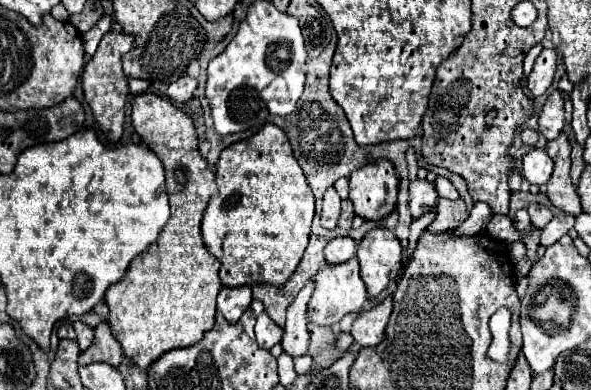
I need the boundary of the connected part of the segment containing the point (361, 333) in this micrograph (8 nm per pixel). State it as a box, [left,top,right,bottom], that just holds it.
[351,296,393,348]

